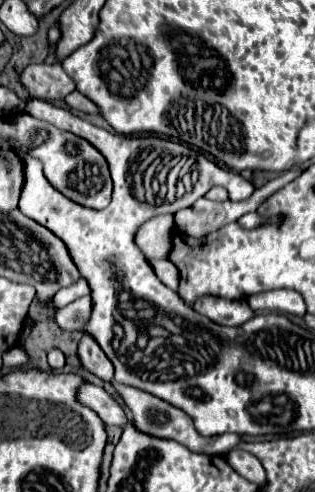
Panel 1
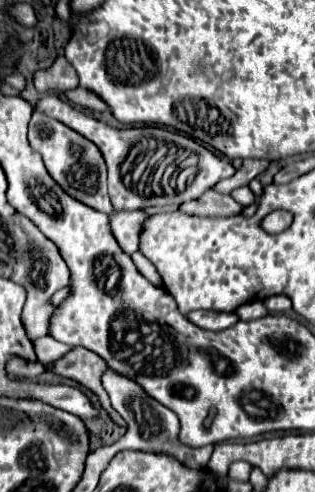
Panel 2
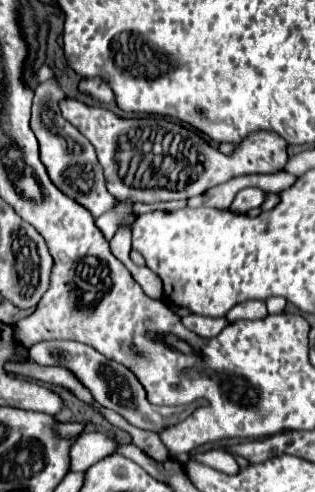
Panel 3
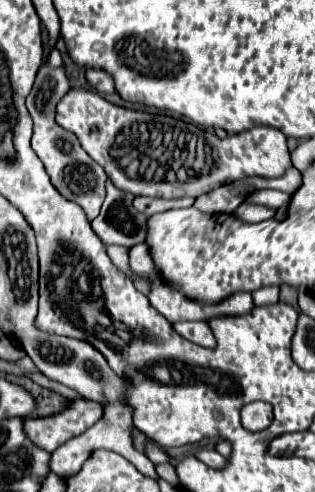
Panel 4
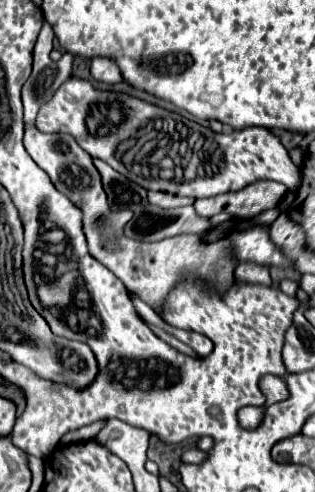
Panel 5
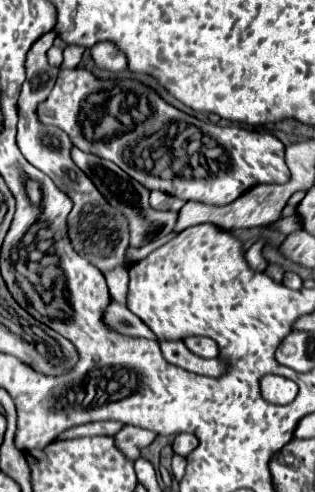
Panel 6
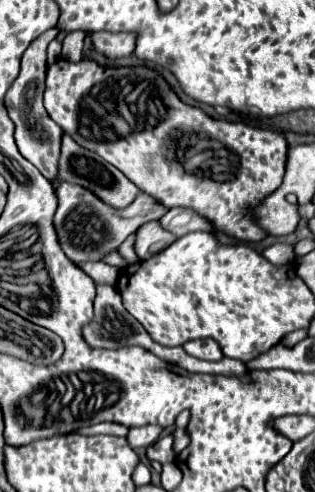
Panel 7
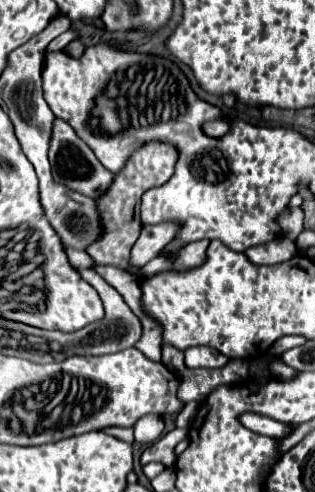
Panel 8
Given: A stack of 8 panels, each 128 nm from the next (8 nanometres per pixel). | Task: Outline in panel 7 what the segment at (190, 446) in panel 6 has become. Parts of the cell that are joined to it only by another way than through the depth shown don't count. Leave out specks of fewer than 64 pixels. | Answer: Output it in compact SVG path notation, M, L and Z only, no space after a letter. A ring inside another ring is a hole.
M176 428L172 434L174 434L174 452L180 454L190 444L190 436L182 428Z

